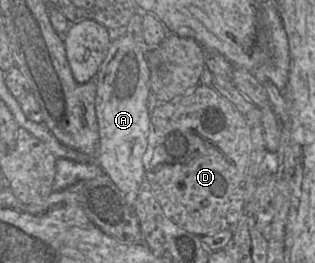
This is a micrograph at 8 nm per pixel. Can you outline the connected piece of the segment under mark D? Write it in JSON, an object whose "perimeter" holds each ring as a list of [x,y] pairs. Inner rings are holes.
{"perimeter":[[[199,83],[188,93],[169,102],[160,102],[150,115],[150,131],[148,136],[147,150],[143,156],[145,168],[145,186],[148,187],[158,203],[160,204],[165,215],[177,224],[179,227],[197,236],[207,236],[215,234],[227,228],[227,212],[231,205],[232,196],[237,189],[243,185],[247,170],[251,161],[252,139],[251,128],[237,108],[229,102],[224,96],[213,88]]]}

